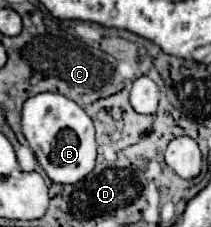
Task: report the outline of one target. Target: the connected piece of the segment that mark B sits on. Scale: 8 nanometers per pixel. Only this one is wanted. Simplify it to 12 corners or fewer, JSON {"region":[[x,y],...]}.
{"region":[[43,92],[21,130],[45,174],[77,184],[97,158],[91,118]]}

